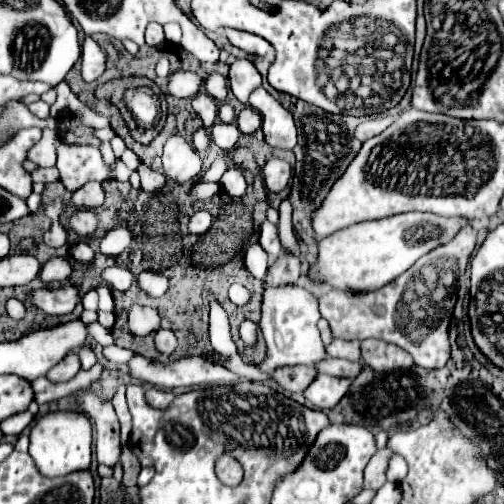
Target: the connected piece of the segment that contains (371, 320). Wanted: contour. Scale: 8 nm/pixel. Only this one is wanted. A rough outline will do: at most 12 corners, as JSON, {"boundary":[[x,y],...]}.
{"boundary":[[473,227],[377,291],[319,297],[333,337],[449,359]]}

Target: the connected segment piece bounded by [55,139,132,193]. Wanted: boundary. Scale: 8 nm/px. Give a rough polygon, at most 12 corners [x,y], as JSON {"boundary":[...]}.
{"boundary":[[57,139],[57,169],[67,191],[87,181],[126,182],[131,171],[107,165],[93,145]]}

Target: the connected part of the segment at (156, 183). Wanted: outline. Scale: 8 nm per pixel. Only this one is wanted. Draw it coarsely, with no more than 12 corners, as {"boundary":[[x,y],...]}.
{"boundary":[[141,163],[141,189],[155,193],[164,187],[164,176]]}

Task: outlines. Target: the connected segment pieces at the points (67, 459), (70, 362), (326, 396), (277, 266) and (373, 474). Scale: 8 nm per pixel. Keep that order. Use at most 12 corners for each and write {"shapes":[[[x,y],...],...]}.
{"shapes":[[[47,413],[31,429],[29,455],[47,477],[85,471],[91,423]],[[67,353],[45,375],[51,383],[65,383],[79,373],[79,357]],[[317,375],[303,391],[315,409],[333,409],[351,379]],[[281,255],[265,277],[269,287],[297,285],[301,263]],[[389,449],[377,451],[365,469],[363,489],[385,485]]]}

